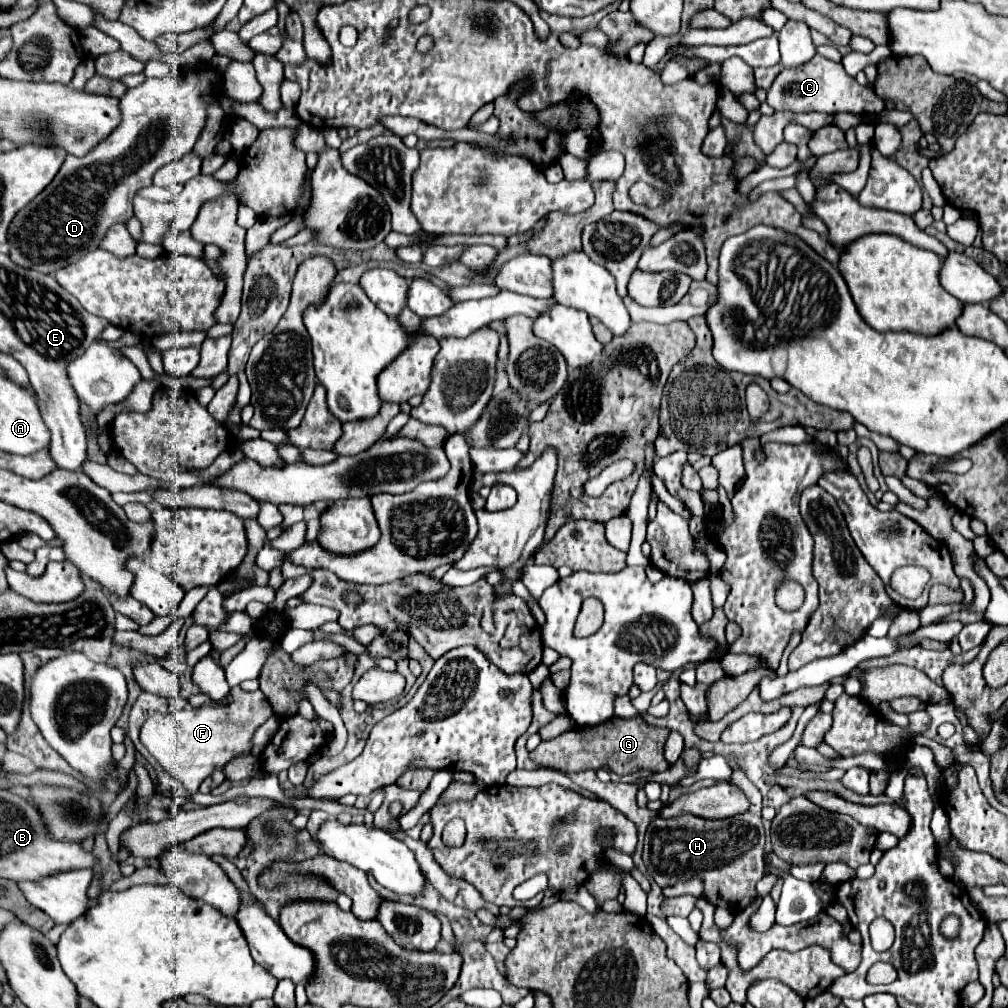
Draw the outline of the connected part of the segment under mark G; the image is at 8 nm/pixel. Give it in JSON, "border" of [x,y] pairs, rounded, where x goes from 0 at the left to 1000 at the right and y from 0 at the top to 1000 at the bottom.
{"border":[[[635,710],[605,712],[591,720],[571,720],[552,730],[550,734],[536,736],[536,740],[526,746],[526,752],[544,762],[556,762],[560,766],[577,766],[593,762],[605,762],[613,770],[629,768],[635,764],[659,766],[663,764],[663,756],[659,754],[659,736],[663,728],[663,722],[645,720]]]}

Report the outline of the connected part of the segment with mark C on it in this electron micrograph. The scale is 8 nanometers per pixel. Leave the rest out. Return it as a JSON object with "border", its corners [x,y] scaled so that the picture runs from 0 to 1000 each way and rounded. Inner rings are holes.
{"border":[[[813,54],[806,60],[798,62],[792,67],[776,67],[762,87],[760,101],[768,109],[784,109],[784,111],[845,111],[851,115],[871,115],[877,109],[877,99],[869,95],[867,89],[853,85],[845,75],[839,73],[835,63],[829,63]]]}

